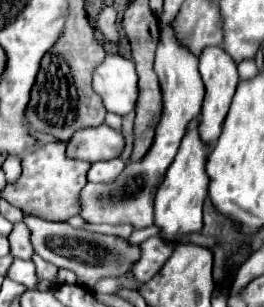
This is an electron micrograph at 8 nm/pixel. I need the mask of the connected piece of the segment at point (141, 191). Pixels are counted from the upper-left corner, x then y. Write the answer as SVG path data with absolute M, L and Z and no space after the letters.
M162 25L154 69L164 97L164 113L160 115L160 121L156 125L154 143L148 149L146 157L138 163L128 163L120 173L120 177L116 177L116 181L108 185L86 183L86 187L80 191L80 217L86 223L108 223L108 225L128 223L134 229L144 229L152 225L154 193L162 183L168 165L174 161L178 153L188 123L200 115L204 101L204 85L198 73L198 59L192 57L192 53L188 53L186 45L176 41L170 25Z

